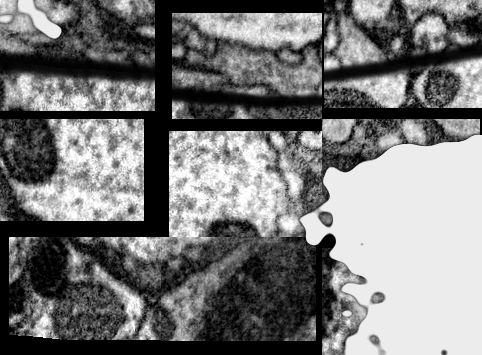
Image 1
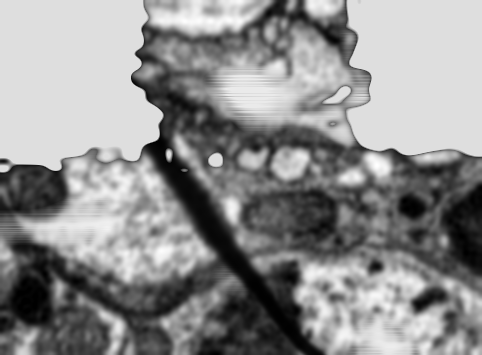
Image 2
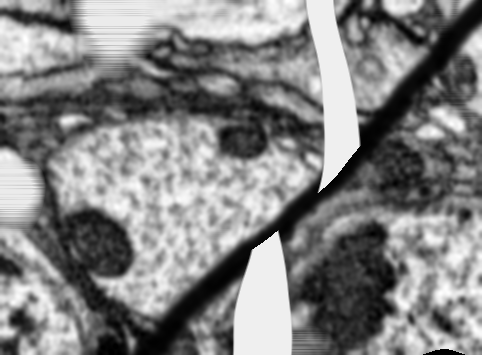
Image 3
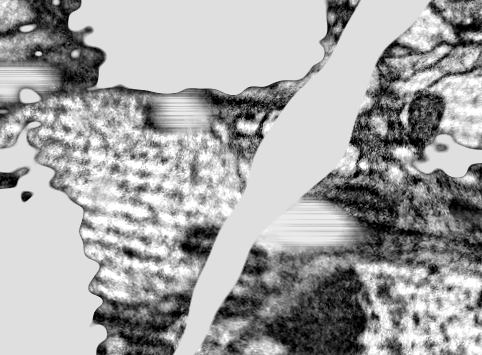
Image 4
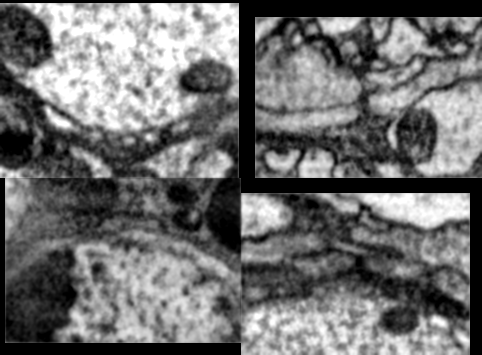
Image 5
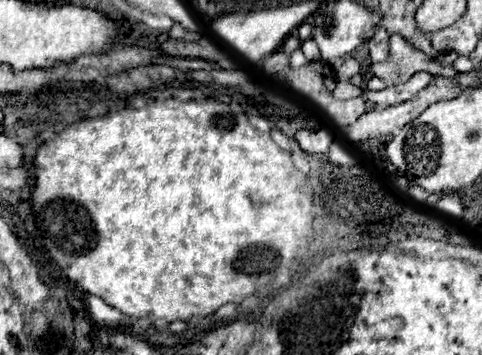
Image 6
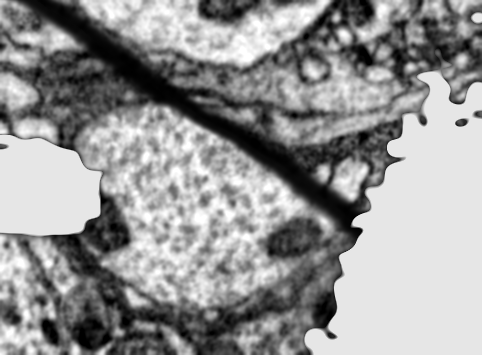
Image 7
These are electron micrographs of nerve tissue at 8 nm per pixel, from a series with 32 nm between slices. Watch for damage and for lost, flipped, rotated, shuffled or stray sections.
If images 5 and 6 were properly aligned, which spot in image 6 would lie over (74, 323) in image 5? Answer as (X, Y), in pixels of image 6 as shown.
(358, 340)

